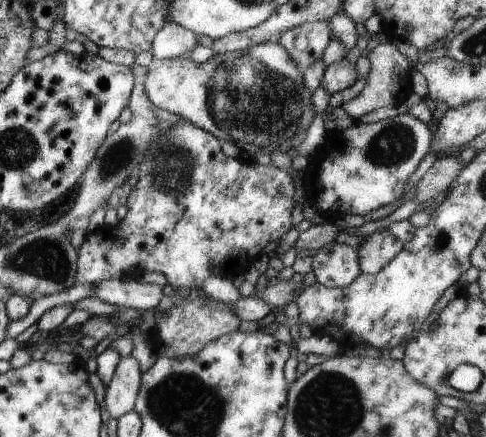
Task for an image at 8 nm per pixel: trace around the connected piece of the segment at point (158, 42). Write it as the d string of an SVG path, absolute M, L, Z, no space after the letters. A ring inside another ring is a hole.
M173 22L162 24L150 44L152 56L159 60L187 56L195 48L195 35Z

